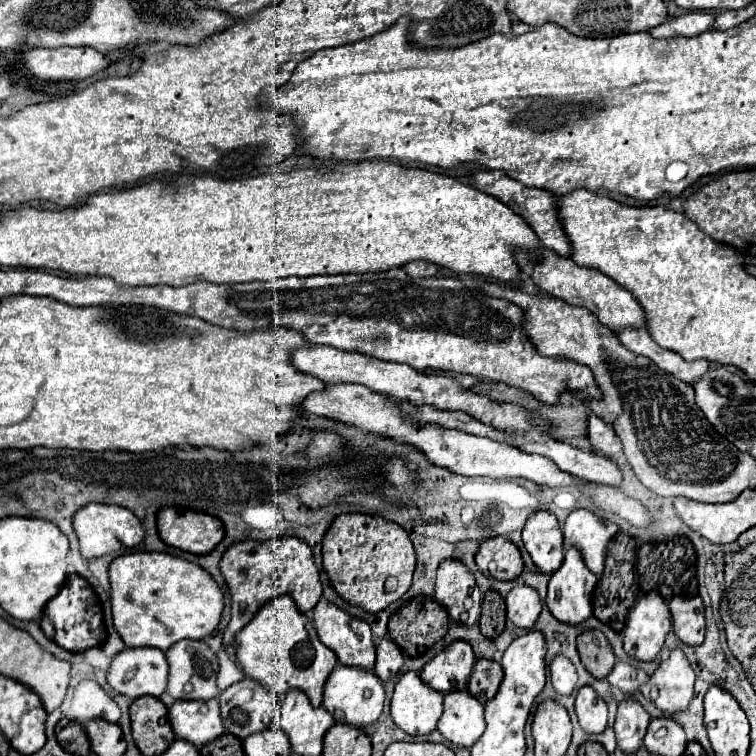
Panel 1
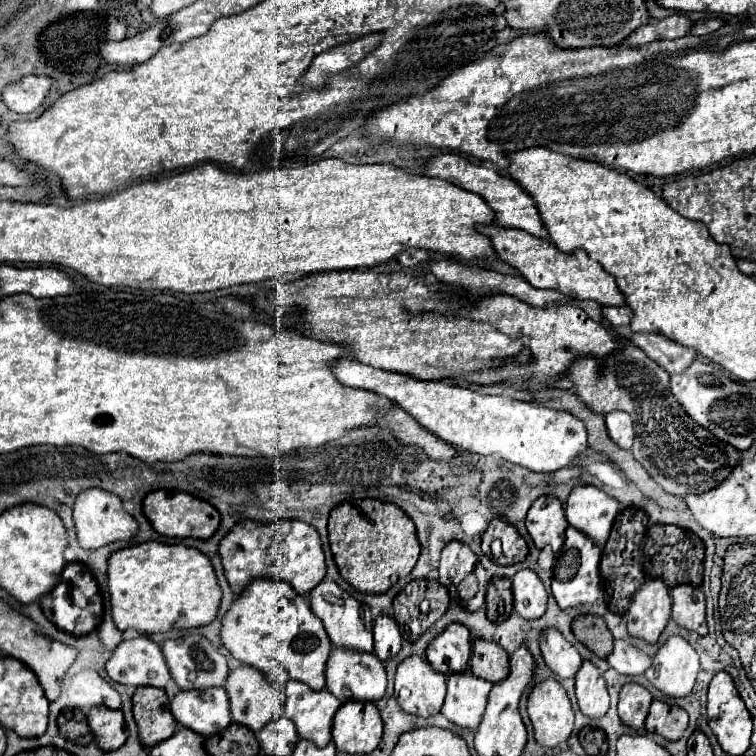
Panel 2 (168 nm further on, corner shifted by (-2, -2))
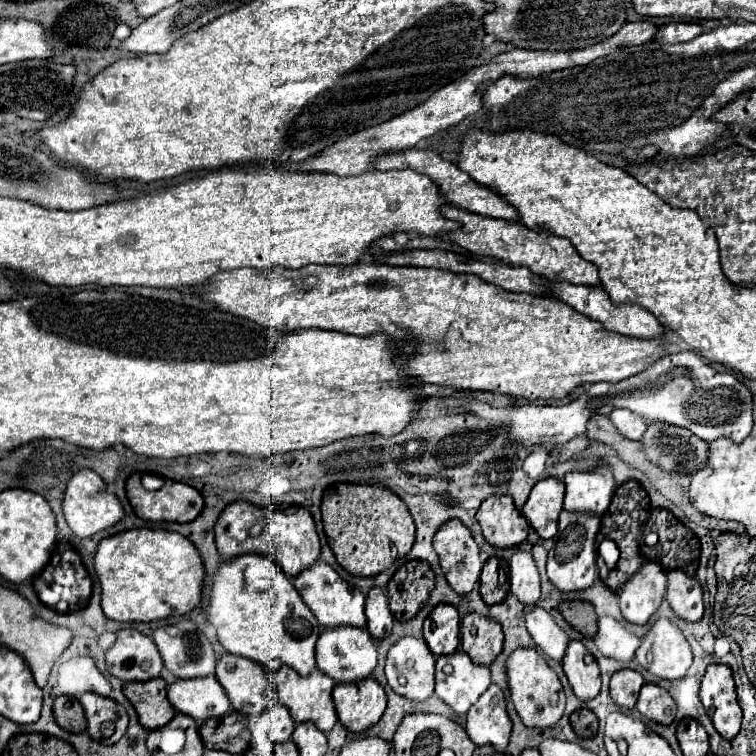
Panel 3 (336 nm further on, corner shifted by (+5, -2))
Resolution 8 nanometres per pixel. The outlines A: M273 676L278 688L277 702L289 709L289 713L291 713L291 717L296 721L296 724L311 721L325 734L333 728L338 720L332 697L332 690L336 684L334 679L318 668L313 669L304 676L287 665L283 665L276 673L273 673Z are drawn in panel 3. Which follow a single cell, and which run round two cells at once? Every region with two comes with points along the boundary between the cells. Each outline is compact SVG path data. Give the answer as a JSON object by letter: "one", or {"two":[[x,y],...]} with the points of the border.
{"A":"one"}

